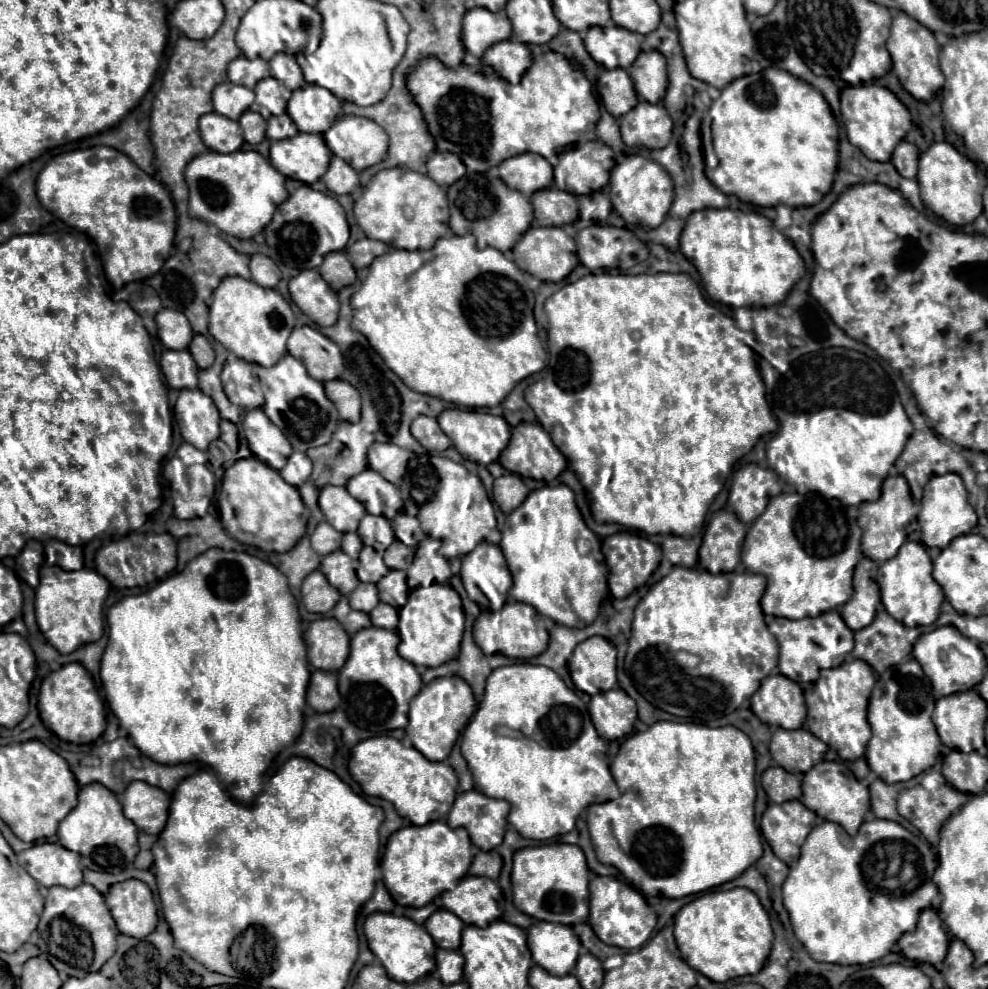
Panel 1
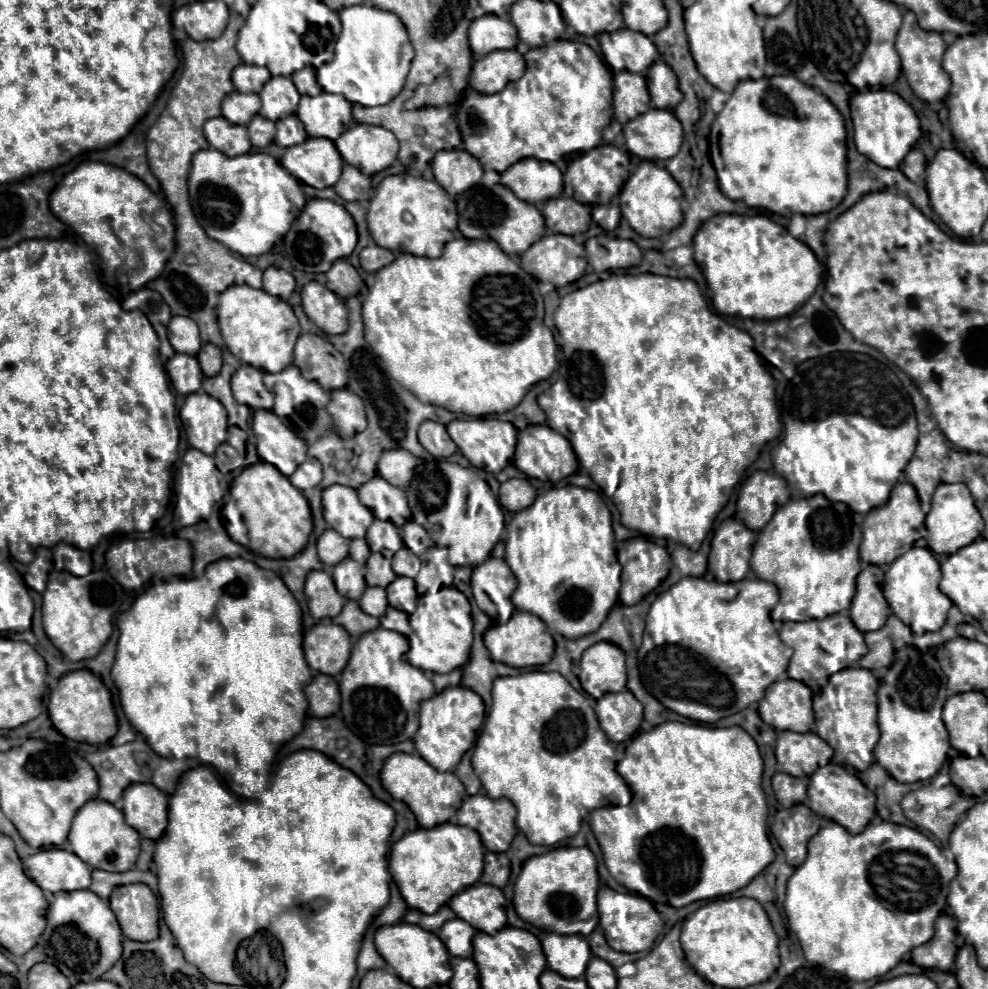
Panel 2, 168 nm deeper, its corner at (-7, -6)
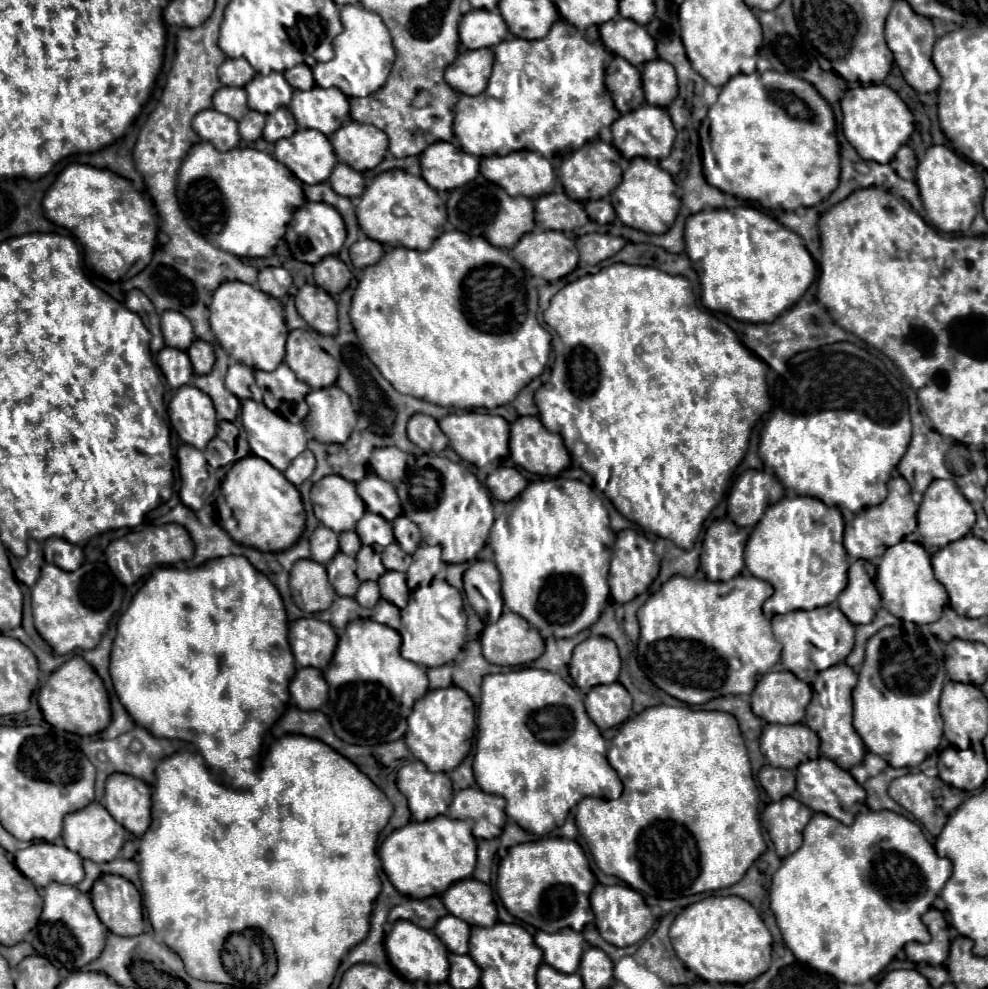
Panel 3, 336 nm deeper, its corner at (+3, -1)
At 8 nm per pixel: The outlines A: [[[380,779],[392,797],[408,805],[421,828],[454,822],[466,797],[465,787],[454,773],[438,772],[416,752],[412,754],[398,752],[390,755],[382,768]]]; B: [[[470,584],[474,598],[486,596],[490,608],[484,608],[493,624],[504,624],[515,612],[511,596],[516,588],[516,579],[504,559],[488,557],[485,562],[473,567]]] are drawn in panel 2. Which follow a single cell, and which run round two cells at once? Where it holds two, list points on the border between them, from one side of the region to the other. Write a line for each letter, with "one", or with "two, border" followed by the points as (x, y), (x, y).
A: one
B: one

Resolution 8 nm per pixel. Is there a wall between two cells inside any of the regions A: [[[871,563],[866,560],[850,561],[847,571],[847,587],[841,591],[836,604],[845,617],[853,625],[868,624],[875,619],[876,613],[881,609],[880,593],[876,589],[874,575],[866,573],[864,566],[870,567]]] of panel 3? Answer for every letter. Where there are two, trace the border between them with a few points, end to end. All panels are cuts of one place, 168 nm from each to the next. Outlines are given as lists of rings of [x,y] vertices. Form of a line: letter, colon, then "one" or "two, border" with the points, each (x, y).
A: one

